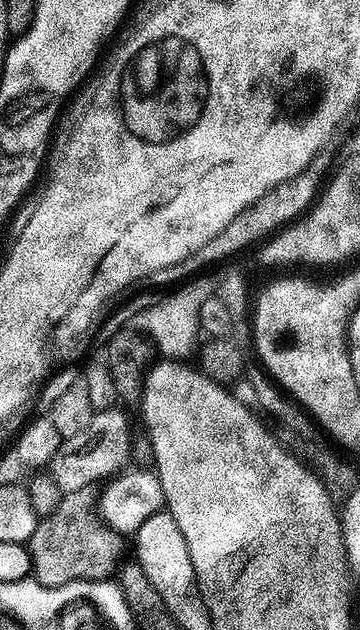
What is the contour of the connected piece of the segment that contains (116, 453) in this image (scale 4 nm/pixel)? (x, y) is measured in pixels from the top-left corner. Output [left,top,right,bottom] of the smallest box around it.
[49,407,133,494]

